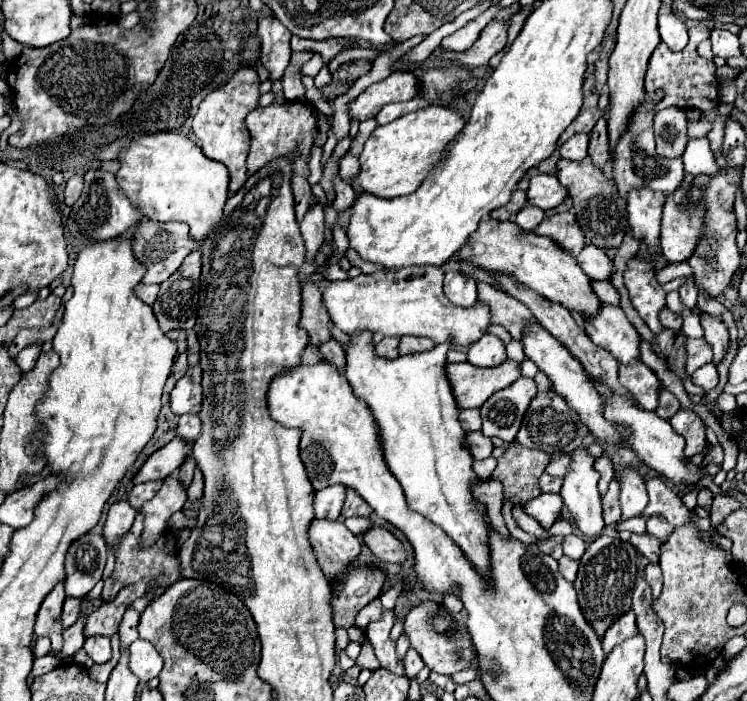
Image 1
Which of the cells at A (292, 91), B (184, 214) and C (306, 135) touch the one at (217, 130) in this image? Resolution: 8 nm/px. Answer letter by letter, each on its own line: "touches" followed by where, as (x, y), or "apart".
A: apart
B: touches (215, 161)
C: touches (250, 138)

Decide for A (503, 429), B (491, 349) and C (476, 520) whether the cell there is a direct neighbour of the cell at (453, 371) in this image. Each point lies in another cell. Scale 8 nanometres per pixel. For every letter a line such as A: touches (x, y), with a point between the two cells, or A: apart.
A: touches (498, 391)
B: touches (485, 367)
C: touches (451, 387)

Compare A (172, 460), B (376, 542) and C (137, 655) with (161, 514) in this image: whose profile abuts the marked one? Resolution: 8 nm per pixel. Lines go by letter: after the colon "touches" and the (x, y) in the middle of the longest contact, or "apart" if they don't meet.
A: touches (169, 474)
B: apart
C: apart

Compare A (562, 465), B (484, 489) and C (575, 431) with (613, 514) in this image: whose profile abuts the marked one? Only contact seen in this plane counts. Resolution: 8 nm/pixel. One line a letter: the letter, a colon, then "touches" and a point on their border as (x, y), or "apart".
A: apart
B: apart
C: apart

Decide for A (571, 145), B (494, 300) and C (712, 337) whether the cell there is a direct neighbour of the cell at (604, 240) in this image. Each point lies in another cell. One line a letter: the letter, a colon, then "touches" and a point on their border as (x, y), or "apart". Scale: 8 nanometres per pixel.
A: touches (574, 160)
B: apart
C: apart

